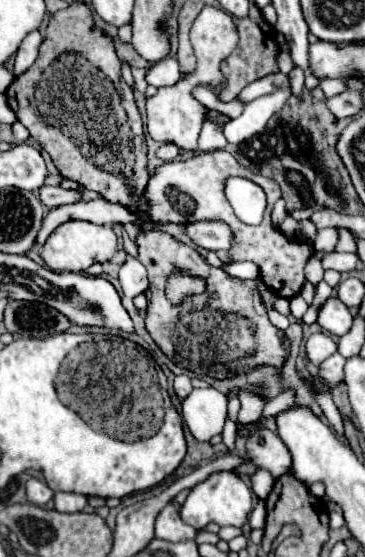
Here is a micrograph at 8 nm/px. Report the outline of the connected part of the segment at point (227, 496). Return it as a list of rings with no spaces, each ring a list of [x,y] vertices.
[[[216,472],[210,474],[204,482],[196,484],[190,494],[186,496],[180,516],[186,524],[194,528],[204,528],[210,522],[216,522],[220,526],[242,526],[248,520],[248,514],[252,512],[252,490],[244,484],[244,480],[236,472]]]

